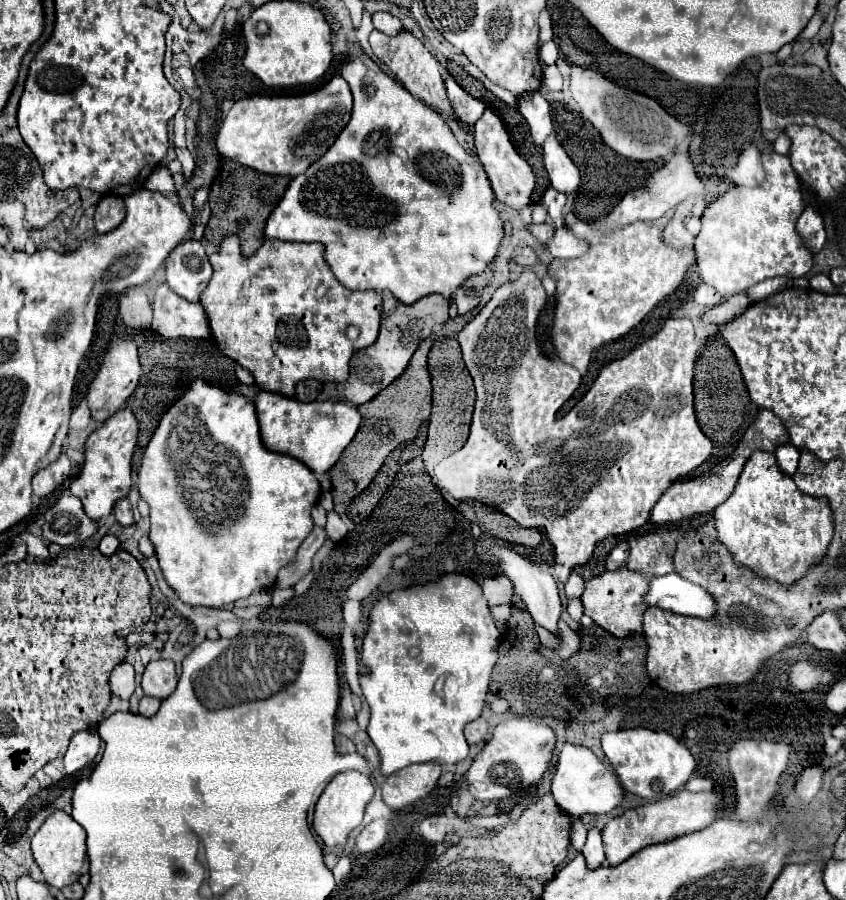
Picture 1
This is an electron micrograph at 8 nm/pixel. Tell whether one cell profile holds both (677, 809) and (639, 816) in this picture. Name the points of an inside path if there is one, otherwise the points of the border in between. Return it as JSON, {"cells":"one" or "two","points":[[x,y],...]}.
{"cells":"one","points":[[657,812]]}

